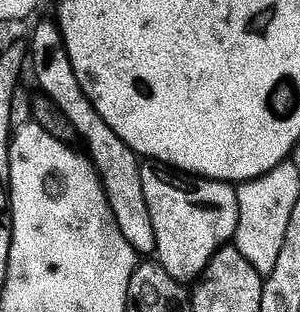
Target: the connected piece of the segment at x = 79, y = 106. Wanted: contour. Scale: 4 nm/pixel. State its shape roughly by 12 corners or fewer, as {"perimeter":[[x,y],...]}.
{"perimeter":[[40,21],[28,64],[76,128],[120,234],[156,253],[138,153],[84,94],[57,23]]}

